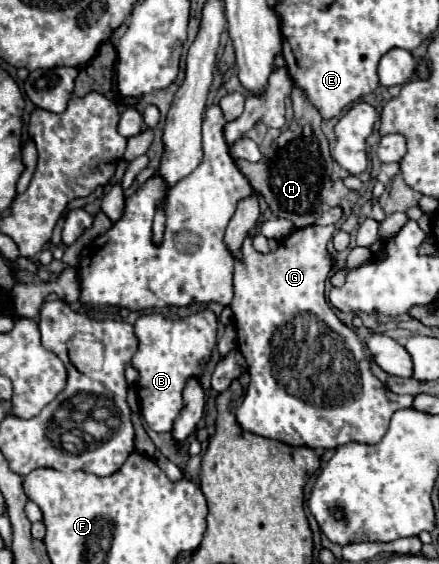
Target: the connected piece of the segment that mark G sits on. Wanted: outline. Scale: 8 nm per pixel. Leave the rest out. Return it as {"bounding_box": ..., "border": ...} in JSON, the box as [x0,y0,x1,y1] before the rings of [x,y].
{"bounding_box":[229,224,413,448],"border":[[[311,224],[297,228],[285,238],[271,254],[259,254],[251,238],[243,242],[243,262],[235,262],[235,296],[229,308],[235,314],[235,330],[239,336],[239,352],[247,360],[247,372],[251,376],[249,388],[241,406],[237,408],[237,422],[259,436],[273,438],[291,446],[307,448],[337,448],[351,440],[375,444],[383,438],[389,418],[399,408],[411,408],[413,396],[397,396],[389,400],[387,388],[377,380],[367,364],[367,374],[361,372],[365,360],[365,348],[353,328],[349,328],[335,314],[327,300],[325,284],[331,278],[335,258],[327,246],[333,238],[335,226]]]}

